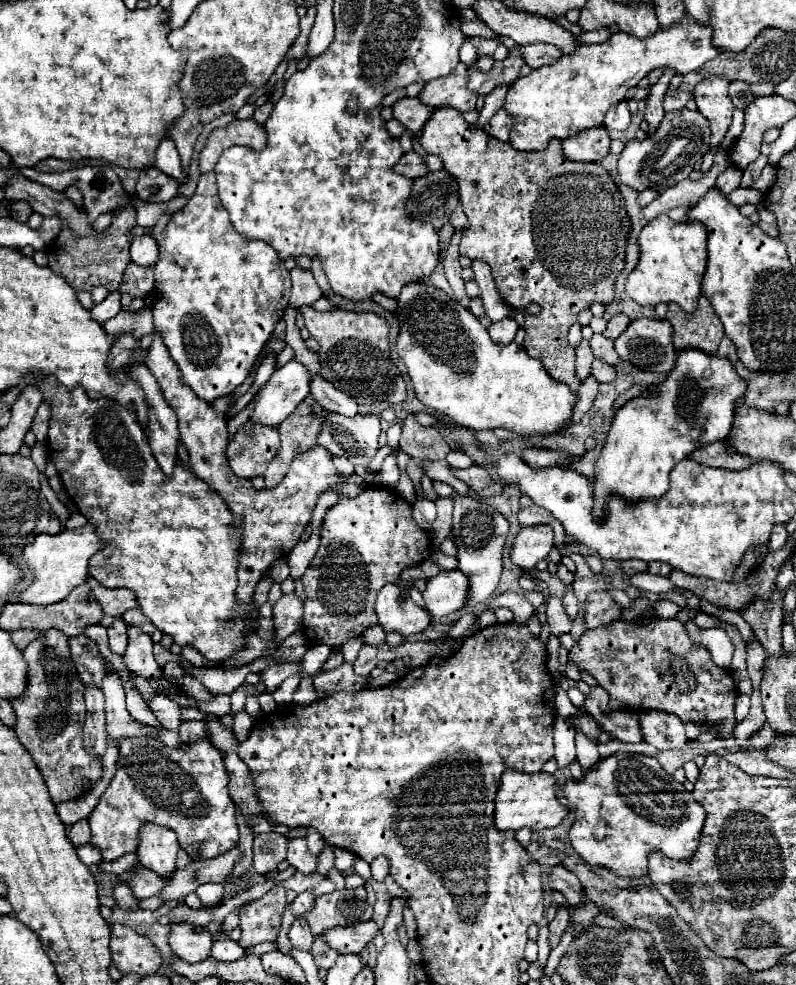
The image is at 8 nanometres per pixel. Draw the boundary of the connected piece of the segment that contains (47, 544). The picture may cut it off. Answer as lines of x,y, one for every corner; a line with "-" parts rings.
84,524
76,530
62,530
58,536
40,534
24,552
22,558
30,566
30,572
34,574
34,580
30,588
22,592
22,602
28,604
56,604
64,600
76,586
86,582
88,578
88,560
100,548
104,548
106,542
96,536
96,528
92,524

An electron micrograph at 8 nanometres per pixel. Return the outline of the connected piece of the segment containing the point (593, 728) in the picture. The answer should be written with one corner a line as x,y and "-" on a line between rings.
580,714
580,716
572,718
572,724
574,724
574,728
576,728
578,732
586,734
590,740
596,740
596,736
602,732
602,730
598,728
598,724
592,720
592,716
588,716
588,714

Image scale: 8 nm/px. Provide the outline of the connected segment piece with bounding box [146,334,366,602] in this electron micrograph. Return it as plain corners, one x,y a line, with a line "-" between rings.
154,334
154,344
150,346
148,350
148,360
146,360
146,366
150,368
150,372
156,376
160,388
162,388
162,394
164,394
164,400
172,406
172,410
176,412
178,416
178,424
180,424
180,440
182,444
188,448
188,454
190,454
190,466
194,468
194,474
204,480
212,490
216,490
224,502
228,504
230,512
234,514
234,522
236,522
236,528
242,530
244,538
242,538
242,546
240,546
240,568
238,568
238,600
242,602
248,602
254,594
254,588
258,584
258,580
262,576
268,574
270,566
278,560
278,558
284,558
298,542
300,542
300,536
304,532
304,528
310,524
312,520
312,512
314,512
314,506
320,498
322,492
326,490
334,490
338,496
344,496
344,498
356,498
360,494
360,490
366,488
366,482
358,476
358,474
352,474
352,476
342,476
338,474
338,470
334,468
332,464
332,456
328,454
328,450
324,450
322,446
314,446
312,450
300,454
294,458
292,466
290,466
290,472
284,476
284,480
272,488
272,490
256,490
252,486
250,480
244,480
244,478
238,478
228,462
226,462
226,442
228,442
228,428
226,428
226,418
218,412
212,410
212,404
210,402
200,402
200,398
196,398
196,394
192,394
192,390
188,390
188,386
184,386
180,382
180,368
176,366
176,362
172,362
170,354
168,354
168,348
162,344
162,338
160,334

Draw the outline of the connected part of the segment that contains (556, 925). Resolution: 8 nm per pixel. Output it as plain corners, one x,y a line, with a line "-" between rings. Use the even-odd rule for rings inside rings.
560,906
556,918
548,924
548,928
550,928
550,936
548,936
550,948
556,948
560,944
560,938
564,934
564,930
568,928
568,910
570,910
568,906

